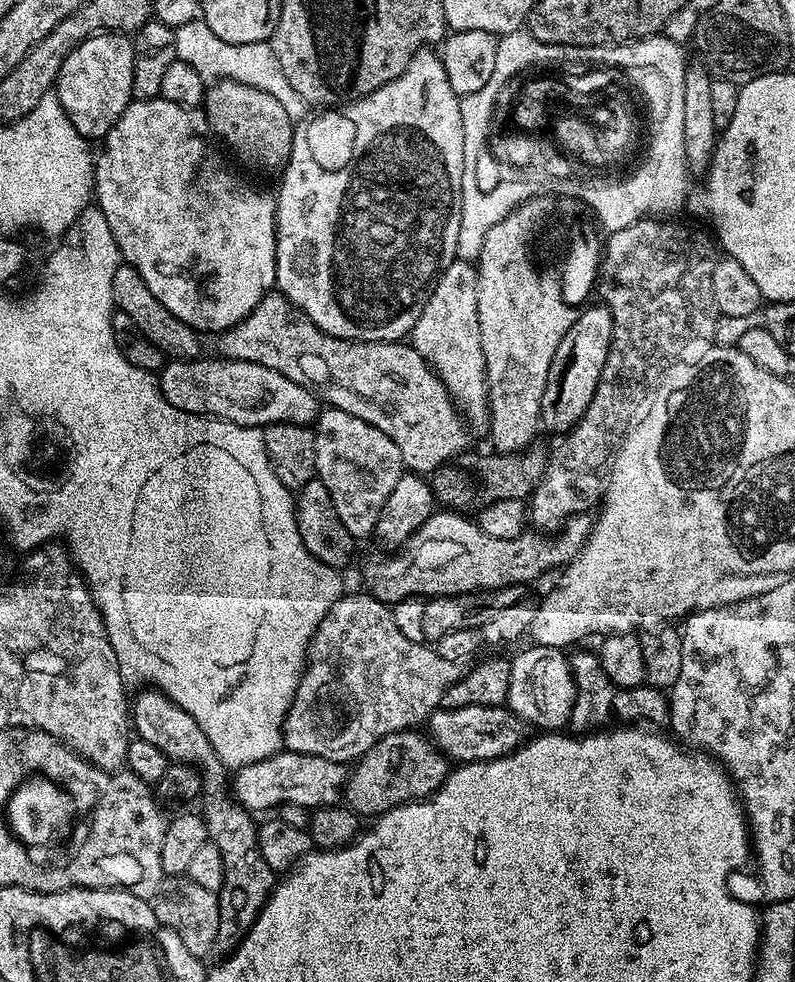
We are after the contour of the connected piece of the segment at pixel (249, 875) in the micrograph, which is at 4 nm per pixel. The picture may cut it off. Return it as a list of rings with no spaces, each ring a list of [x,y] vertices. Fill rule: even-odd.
[[[155,690],[137,691],[130,704],[130,724],[139,739],[158,746],[158,750],[162,750],[169,761],[195,765],[200,771],[204,824],[208,828],[210,843],[218,846],[224,863],[224,881],[218,893],[220,909],[215,951],[220,954],[235,952],[244,941],[246,933],[252,929],[252,923],[264,909],[264,903],[278,883],[277,873],[266,866],[266,858],[262,858],[257,821],[252,821],[255,820],[253,813],[236,803],[230,791],[229,769],[224,767],[218,754],[214,754],[210,738],[202,734],[198,722],[194,722],[194,718],[186,714],[182,706],[170,702],[166,694]]]

